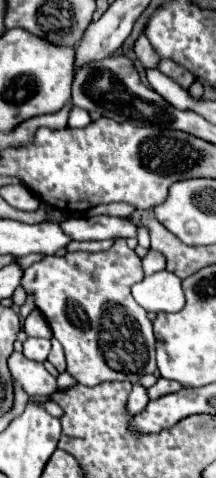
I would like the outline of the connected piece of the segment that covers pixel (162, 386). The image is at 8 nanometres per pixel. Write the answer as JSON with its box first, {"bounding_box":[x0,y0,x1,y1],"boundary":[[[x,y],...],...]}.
{"bounding_box":[148,378,184,400],"boundary":[[[160,378],[152,388],[148,388],[148,396],[150,400],[152,398],[160,398],[160,396],[166,396],[166,394],[172,394],[172,392],[178,392],[182,390],[184,386],[176,380],[166,380],[166,378]]]}

